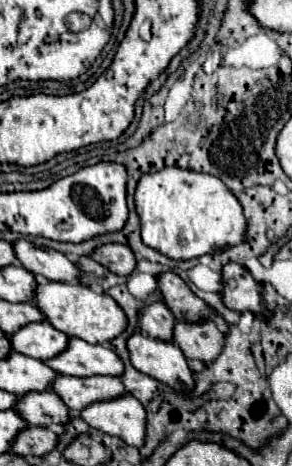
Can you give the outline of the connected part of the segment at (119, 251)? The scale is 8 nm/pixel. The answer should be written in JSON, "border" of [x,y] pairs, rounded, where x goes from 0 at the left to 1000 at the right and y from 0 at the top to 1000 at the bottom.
{"border":[[[408,521],[353,526],[353,530],[325,534],[312,552],[401,590],[449,590],[469,569],[469,556],[462,556],[449,530],[428,530]]]}

